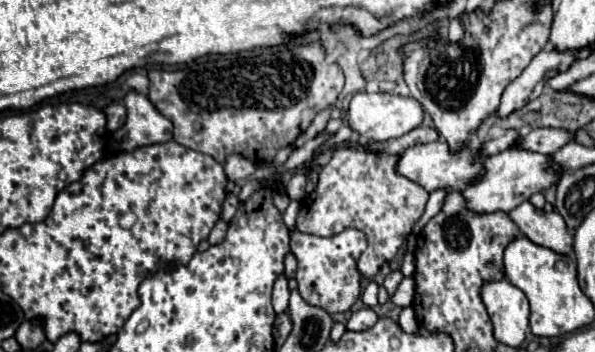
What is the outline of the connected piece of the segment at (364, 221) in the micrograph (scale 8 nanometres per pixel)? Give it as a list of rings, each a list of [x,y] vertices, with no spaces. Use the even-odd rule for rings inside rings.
[[[337,149],[333,159],[319,171],[315,191],[301,201],[295,229],[317,237],[331,237],[347,227],[363,231],[369,245],[359,257],[357,267],[363,277],[375,277],[379,267],[397,255],[429,199],[429,193],[421,185],[397,173],[397,161],[397,155]]]

